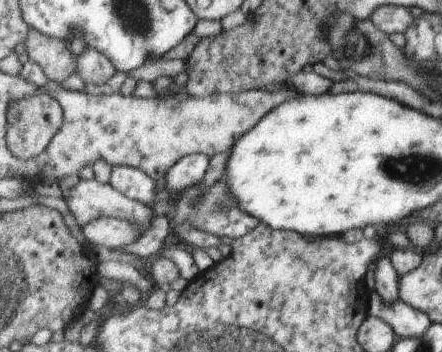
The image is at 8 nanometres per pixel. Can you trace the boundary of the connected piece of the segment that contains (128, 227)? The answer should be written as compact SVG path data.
M104 217L90 221L82 232L88 242L108 249L130 246L141 238L140 234L142 234L136 222Z

